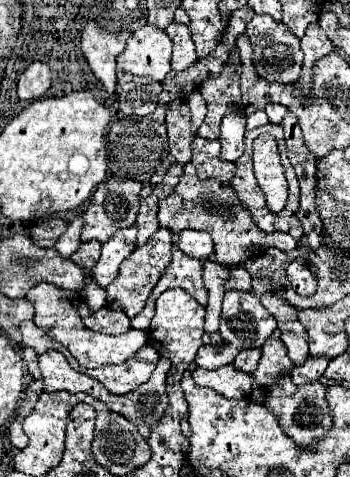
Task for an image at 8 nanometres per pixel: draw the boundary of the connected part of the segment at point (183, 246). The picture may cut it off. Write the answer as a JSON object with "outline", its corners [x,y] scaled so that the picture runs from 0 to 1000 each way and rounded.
{"outline":[[[526,482],[509,495],[509,520],[566,545],[589,545],[606,537],[611,520],[606,520],[606,499],[594,495],[594,486],[571,486],[571,482]]]}

